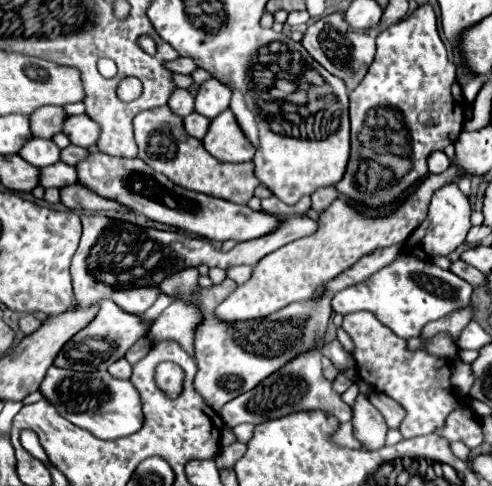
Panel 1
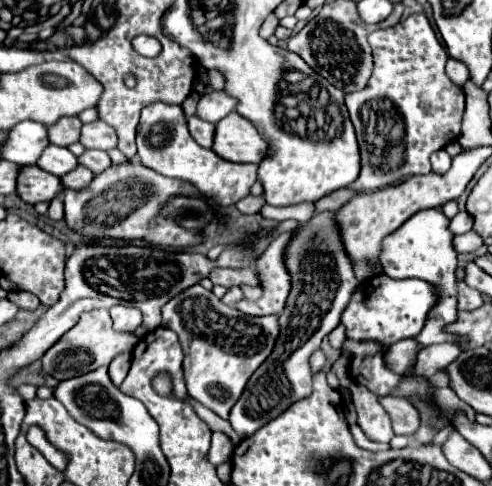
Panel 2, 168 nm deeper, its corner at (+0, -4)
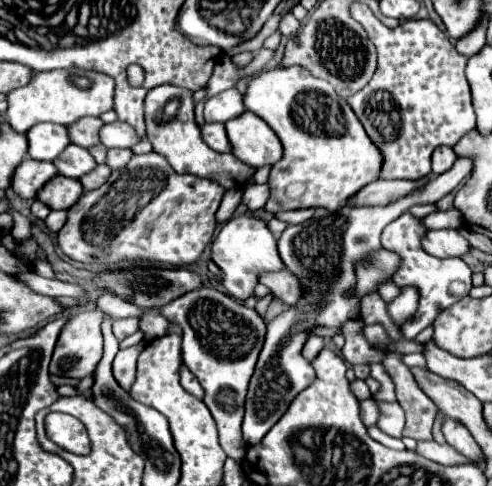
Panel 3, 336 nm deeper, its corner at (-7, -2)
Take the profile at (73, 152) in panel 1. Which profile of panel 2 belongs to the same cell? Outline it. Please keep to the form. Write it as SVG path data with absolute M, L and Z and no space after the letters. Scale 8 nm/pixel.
M84 151L80 157L78 157L78 163L88 167L94 175L102 173L104 169L108 169L112 165L110 157L106 151Z

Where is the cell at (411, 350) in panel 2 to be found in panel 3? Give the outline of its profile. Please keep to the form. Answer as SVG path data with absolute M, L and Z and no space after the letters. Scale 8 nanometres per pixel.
M389 353L389 357L383 361L383 367L395 383L397 401L407 417L403 435L415 441L433 441L431 429L437 417L435 403L419 389L409 367L401 363L401 355Z

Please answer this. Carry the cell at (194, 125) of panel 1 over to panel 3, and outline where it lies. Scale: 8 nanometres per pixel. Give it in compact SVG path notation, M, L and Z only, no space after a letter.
M205 123L203 127L201 127L201 133L203 133L203 139L205 139L205 143L211 147L211 149L215 149L215 151L219 151L219 153L231 153L231 143L229 143L229 139L227 139L227 133L225 133L225 127L221 125L221 123Z

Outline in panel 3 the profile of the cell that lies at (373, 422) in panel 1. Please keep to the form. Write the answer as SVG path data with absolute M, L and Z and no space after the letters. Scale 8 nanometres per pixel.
M379 401L379 409L381 409L381 417L377 421L377 427L391 437L401 437L401 431L405 427L405 413L401 405Z

